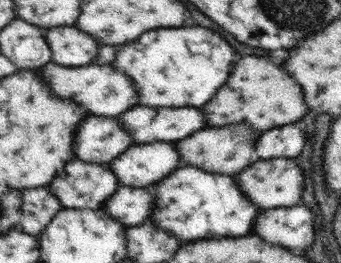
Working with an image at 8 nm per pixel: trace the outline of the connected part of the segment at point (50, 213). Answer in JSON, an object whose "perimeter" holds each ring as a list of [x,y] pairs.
{"perimeter":[[[49,185],[21,190],[21,200],[22,217],[17,229],[34,236],[45,231],[51,219],[63,210]]]}

